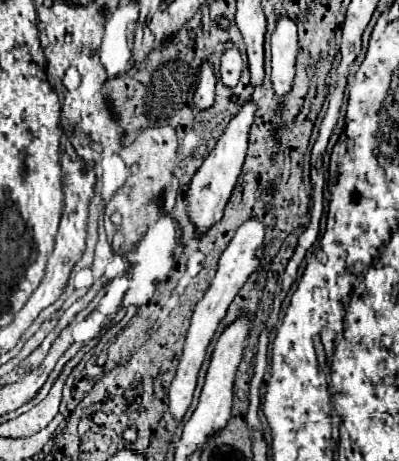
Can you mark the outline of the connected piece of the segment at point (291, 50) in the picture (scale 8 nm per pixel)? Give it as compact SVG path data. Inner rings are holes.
M279 17L271 35L271 83L277 95L285 95L291 89L295 75L297 55L297 25L291 17Z

